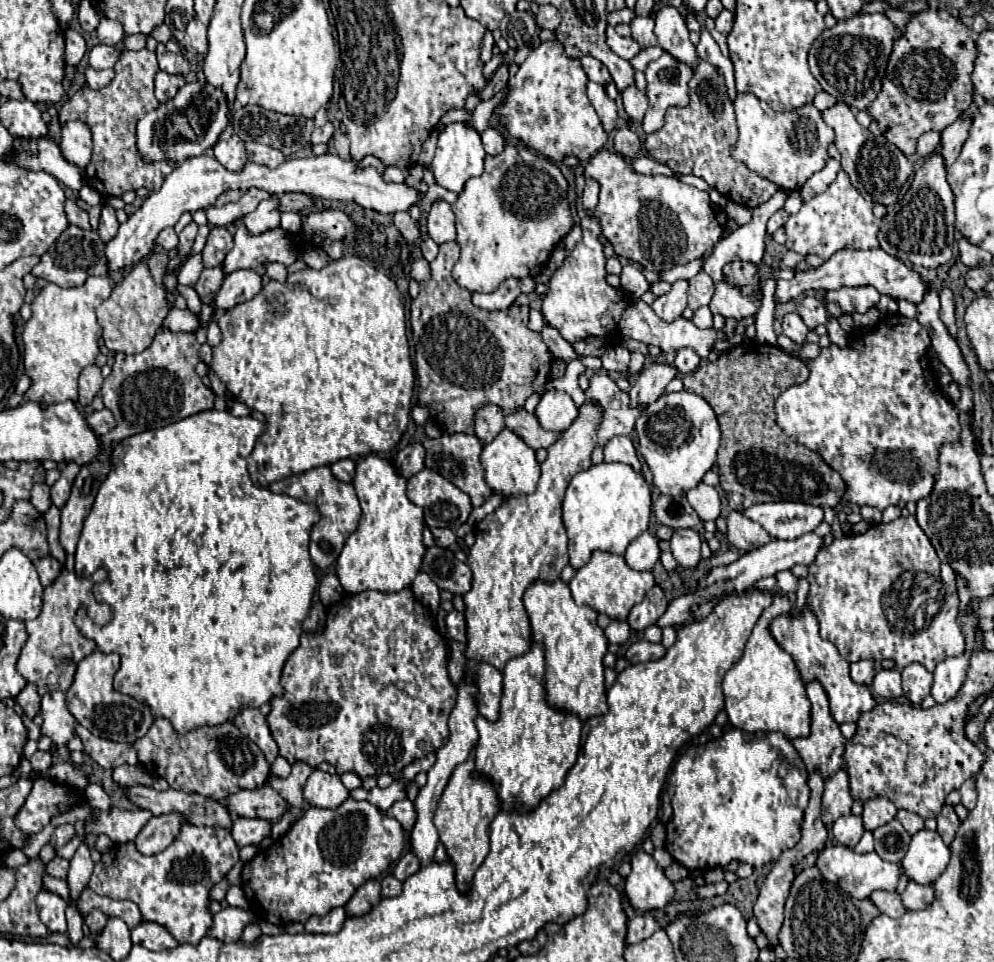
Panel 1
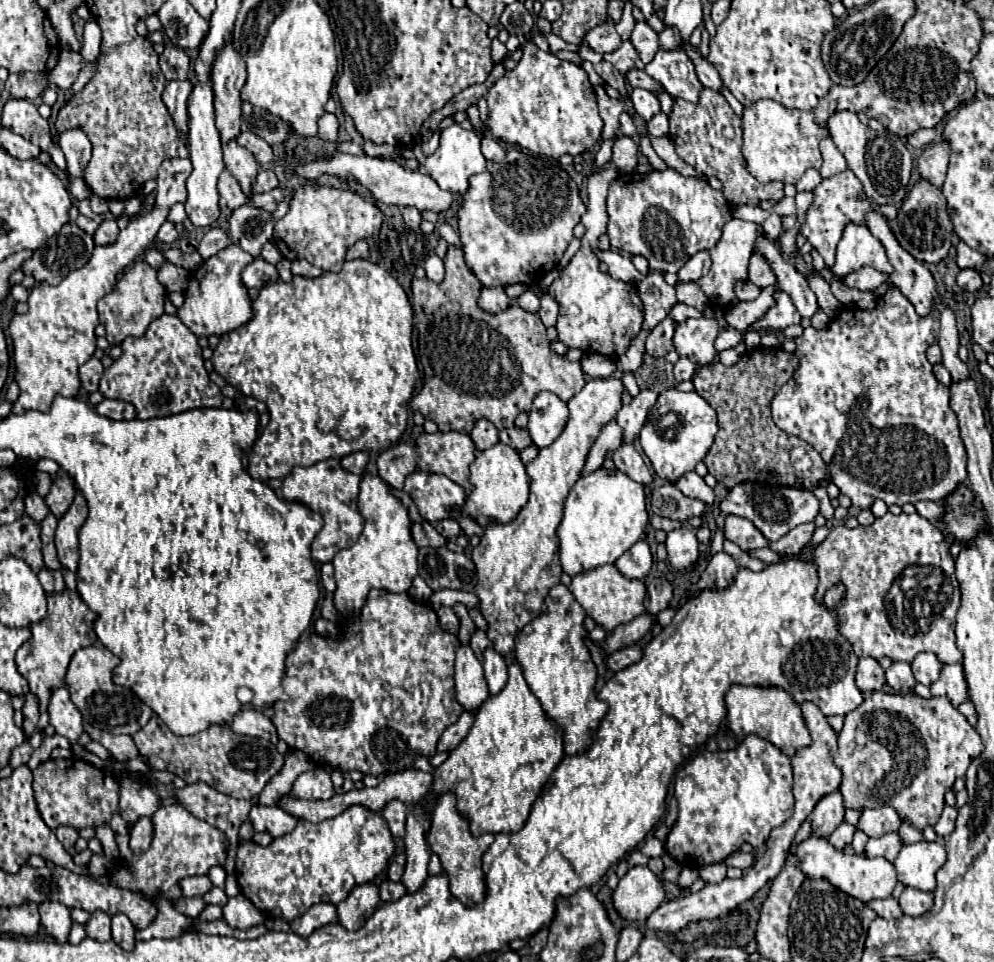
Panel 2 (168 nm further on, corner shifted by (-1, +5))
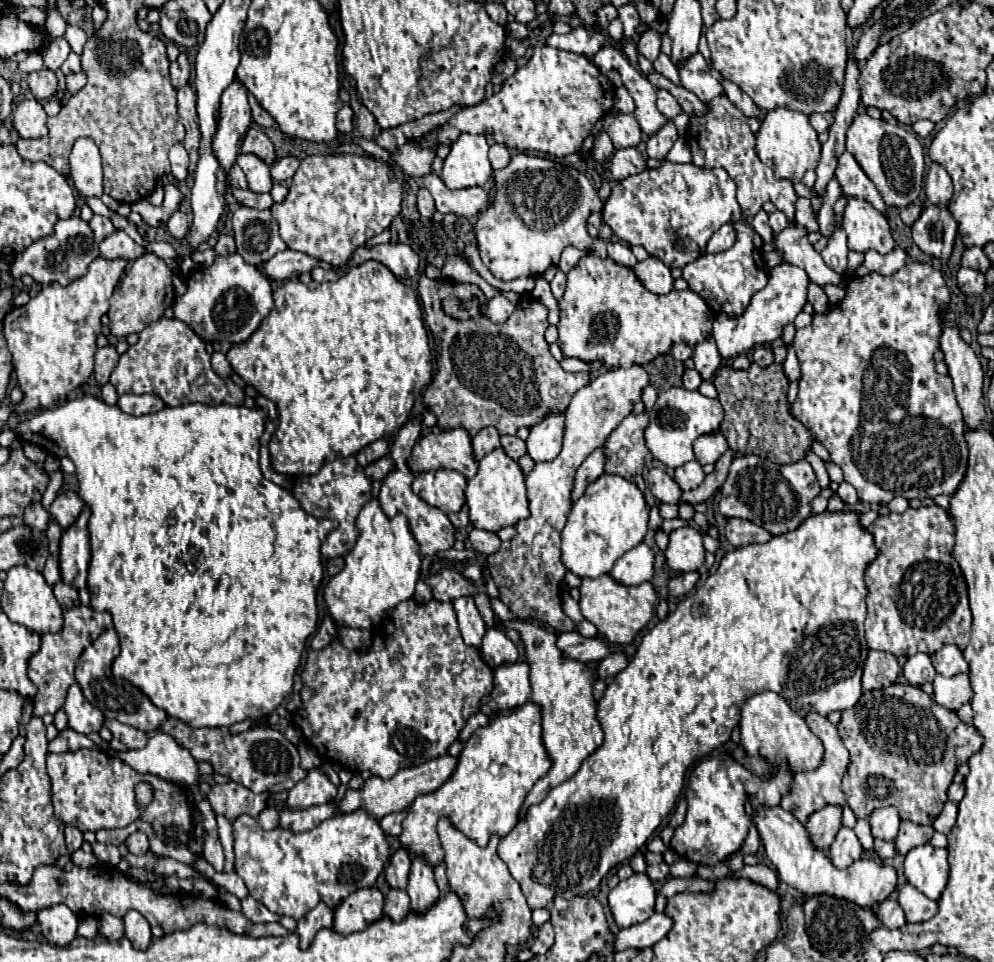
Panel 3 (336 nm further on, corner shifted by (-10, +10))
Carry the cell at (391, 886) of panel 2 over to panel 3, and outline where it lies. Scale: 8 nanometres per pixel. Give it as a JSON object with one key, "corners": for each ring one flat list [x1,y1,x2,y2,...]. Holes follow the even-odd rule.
{"corners":[[392,889,386,895,386,905,384,905,384,915,392,917,392,921,402,921,410,913,410,897,406,891]]}

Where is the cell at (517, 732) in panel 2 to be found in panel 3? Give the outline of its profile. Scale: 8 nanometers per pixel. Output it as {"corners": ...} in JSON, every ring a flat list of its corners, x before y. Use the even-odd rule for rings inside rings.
{"corners":[[528,701,514,713,498,715,488,727,476,729,460,753,454,775,434,793,416,797,408,807,402,833,398,837,400,845,412,855,428,861,428,865,440,865,444,861,444,849,440,845,436,825,442,817,480,847,488,845,490,835,506,837,518,821,518,811,528,791,552,765,542,743,540,721,540,707]]}

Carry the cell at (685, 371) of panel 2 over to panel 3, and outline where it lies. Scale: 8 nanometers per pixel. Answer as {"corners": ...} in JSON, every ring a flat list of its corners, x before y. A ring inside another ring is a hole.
{"corners":[[686,369,686,371,684,371,682,381,684,381,684,385,682,385,684,389,698,389,698,387,700,387,700,383,702,383,700,373,698,373,696,369]]}

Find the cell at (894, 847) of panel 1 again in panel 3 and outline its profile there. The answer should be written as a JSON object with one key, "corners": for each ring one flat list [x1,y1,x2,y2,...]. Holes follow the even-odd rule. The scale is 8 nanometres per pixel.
{"corners":[[876,839,876,841,874,841,874,851,876,851,876,855,878,855,878,857,882,857,882,859,888,859,888,857,894,857,894,855,896,855,894,843,880,841,880,839]]}

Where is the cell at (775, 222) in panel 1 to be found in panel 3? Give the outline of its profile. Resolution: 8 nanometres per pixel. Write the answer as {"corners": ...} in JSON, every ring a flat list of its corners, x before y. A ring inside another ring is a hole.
{"corners":[[774,211,774,213,770,215,770,227,772,227,772,233,780,233,782,229,786,229,786,227,788,227,786,215,780,213,780,211]]}

